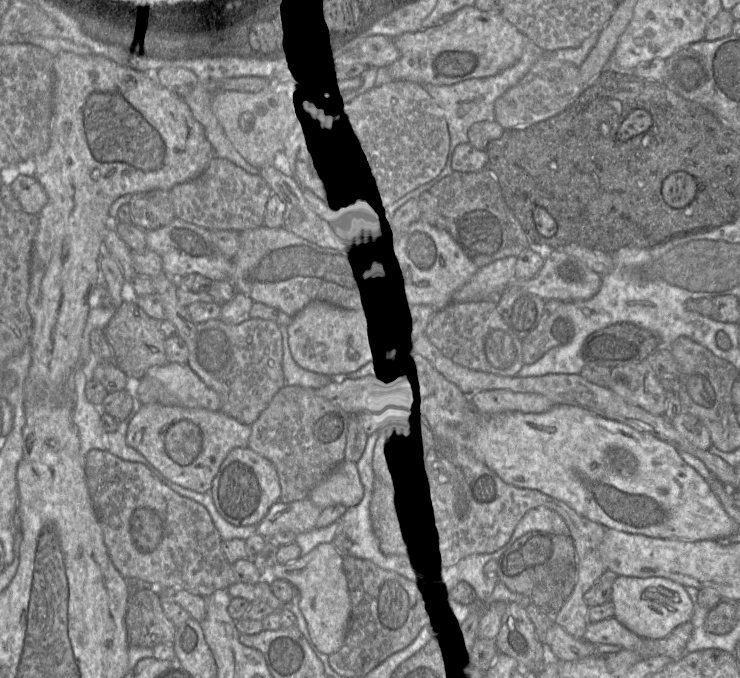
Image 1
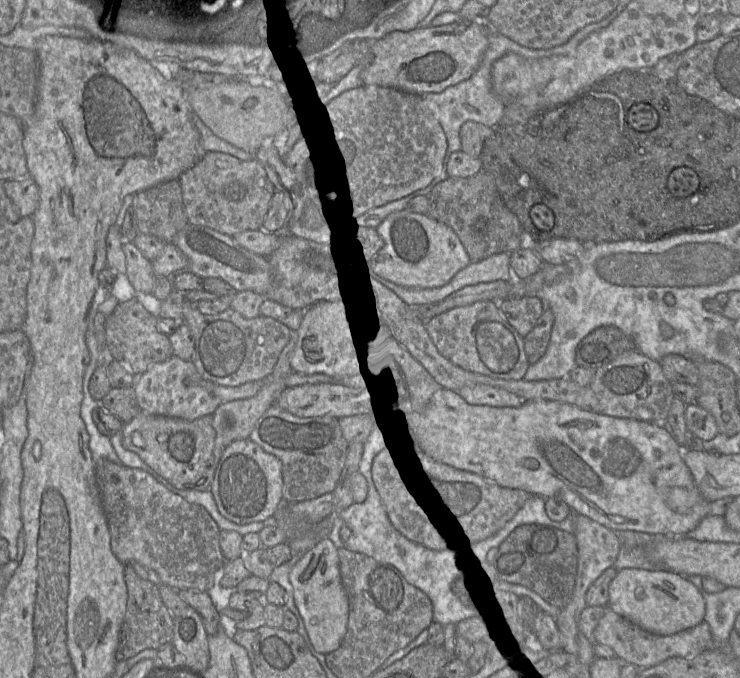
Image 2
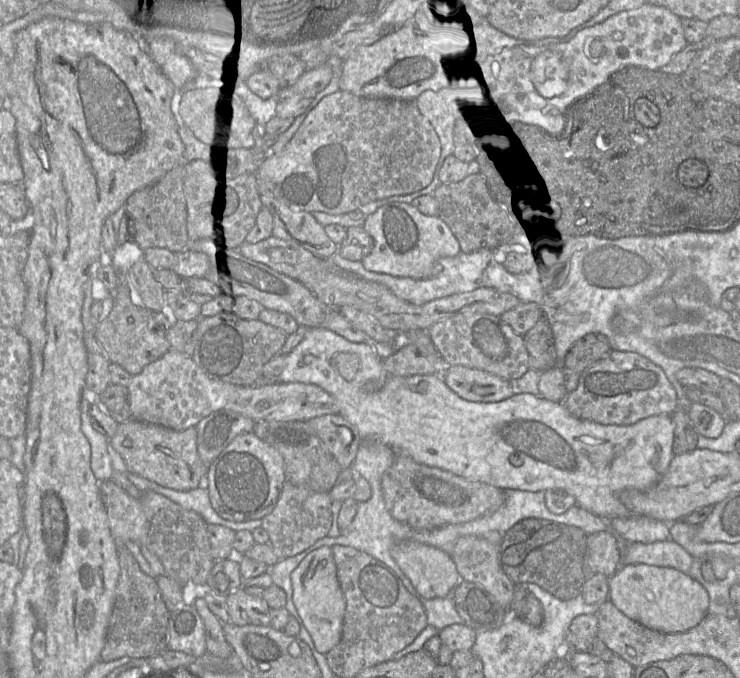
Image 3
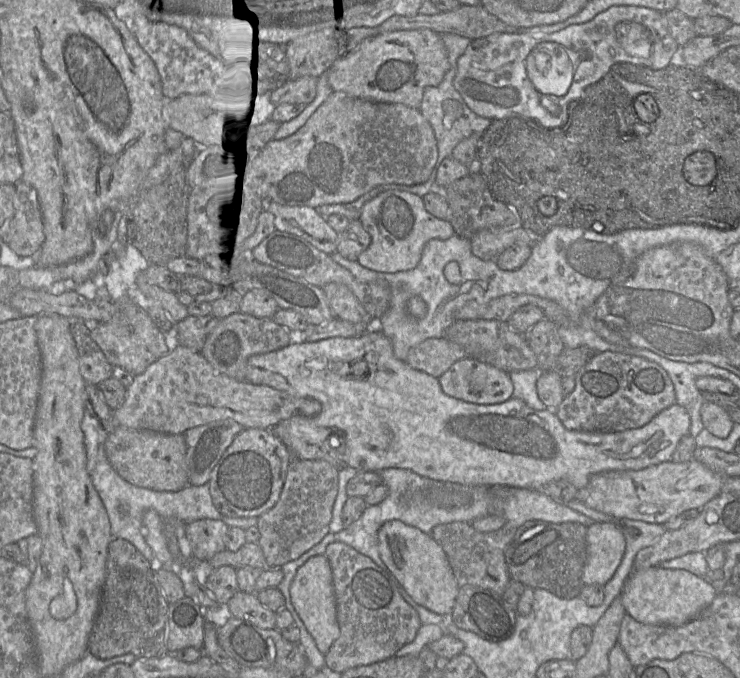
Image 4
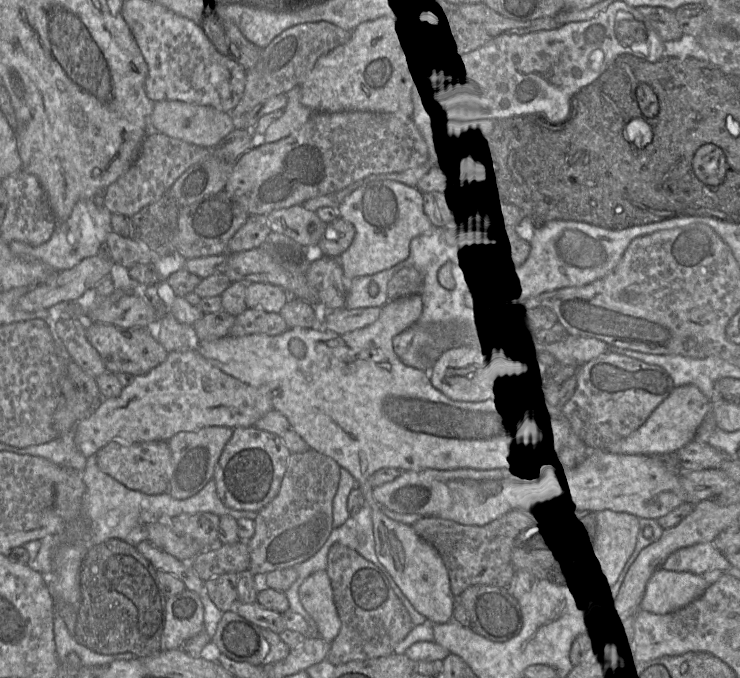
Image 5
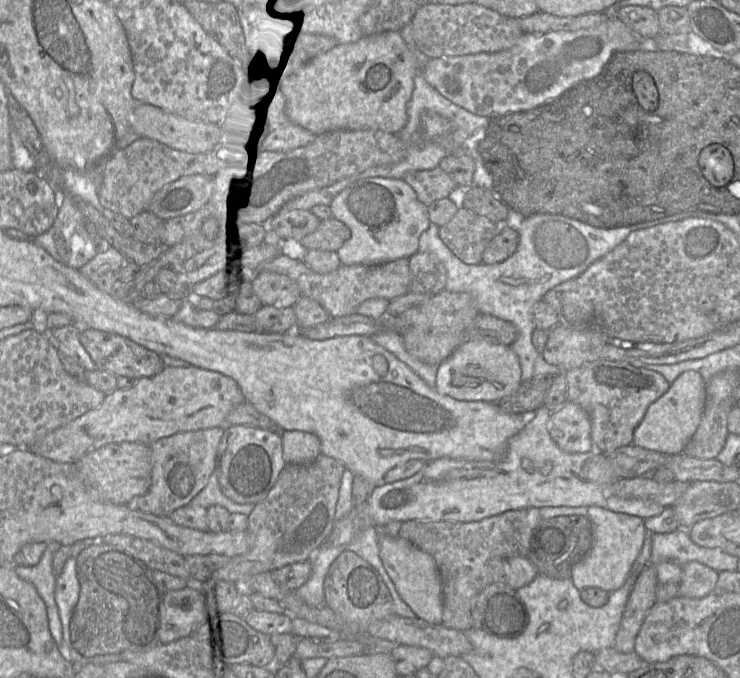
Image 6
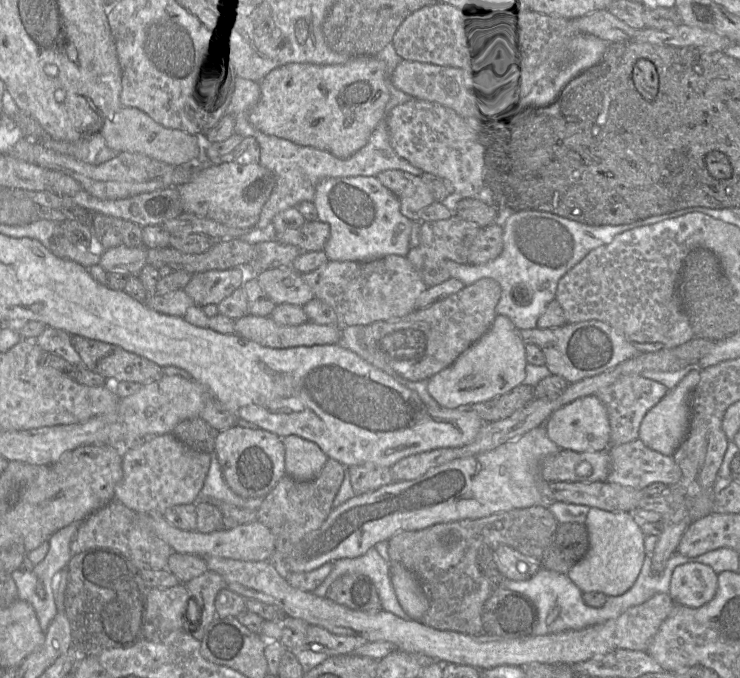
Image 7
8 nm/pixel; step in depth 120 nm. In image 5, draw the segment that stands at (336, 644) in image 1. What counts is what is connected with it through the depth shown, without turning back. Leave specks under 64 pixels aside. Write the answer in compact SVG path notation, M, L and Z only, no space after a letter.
M327 570L308 576L299 588L299 598L304 609L315 621L318 635L332 643L340 632L341 621Z

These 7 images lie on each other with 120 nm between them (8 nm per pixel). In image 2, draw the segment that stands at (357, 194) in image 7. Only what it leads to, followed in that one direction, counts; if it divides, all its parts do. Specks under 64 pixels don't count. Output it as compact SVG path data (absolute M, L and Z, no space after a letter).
M407 209L391 213L377 225L377 231L384 240L380 255L374 257L376 272L388 272L388 280L398 285L413 288L435 288L447 284L455 274L466 267L471 259L455 231L428 214Z

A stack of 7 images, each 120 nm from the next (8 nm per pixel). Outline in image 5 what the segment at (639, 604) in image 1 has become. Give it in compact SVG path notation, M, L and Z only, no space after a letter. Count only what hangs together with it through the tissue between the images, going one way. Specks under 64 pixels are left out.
M659 568L646 585L639 609L654 614L670 613L701 596L708 586L701 575Z

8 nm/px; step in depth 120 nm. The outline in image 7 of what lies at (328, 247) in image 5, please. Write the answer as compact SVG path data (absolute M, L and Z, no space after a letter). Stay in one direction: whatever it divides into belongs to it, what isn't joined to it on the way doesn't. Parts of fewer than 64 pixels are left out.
M314 220L306 221L301 227L277 233L275 240L294 245L302 252L309 252L323 250L329 237L329 224Z

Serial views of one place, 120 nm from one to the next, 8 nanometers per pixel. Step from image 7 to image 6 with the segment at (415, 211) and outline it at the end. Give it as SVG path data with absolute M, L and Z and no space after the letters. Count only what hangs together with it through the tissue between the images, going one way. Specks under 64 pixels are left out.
M440 167L408 172L403 180L415 190L418 199L427 206L441 198L454 197L454 192L458 190L455 180Z

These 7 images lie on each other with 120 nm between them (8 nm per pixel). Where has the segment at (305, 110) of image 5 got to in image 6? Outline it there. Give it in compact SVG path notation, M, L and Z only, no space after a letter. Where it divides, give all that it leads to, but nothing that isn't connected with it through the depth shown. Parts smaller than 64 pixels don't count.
M279 89L266 97L261 105L261 115L266 128L262 150L287 152L309 144L316 137L289 119Z

